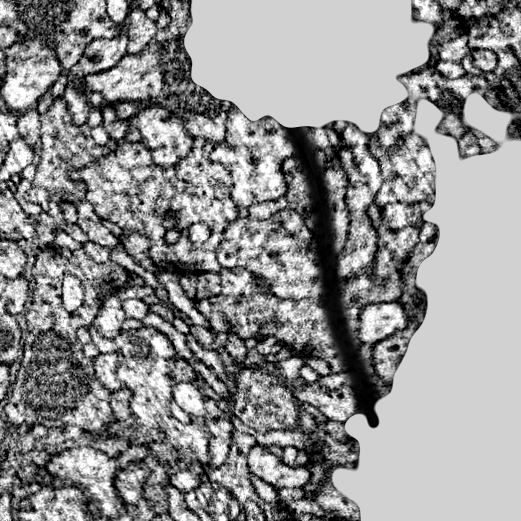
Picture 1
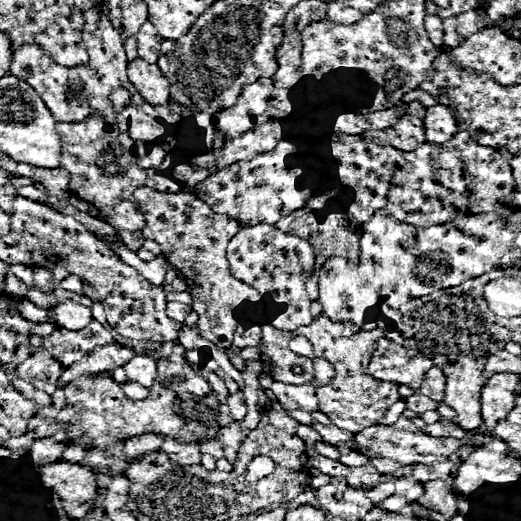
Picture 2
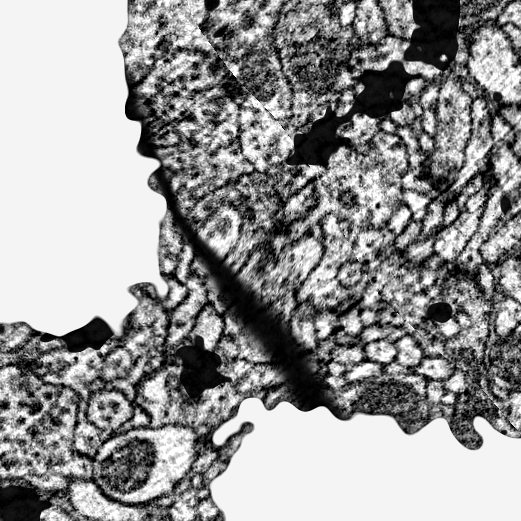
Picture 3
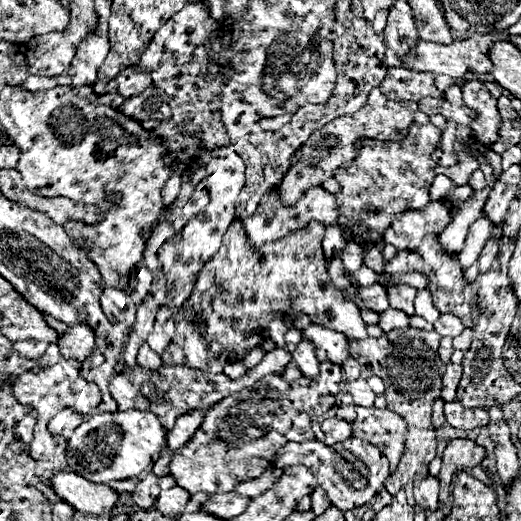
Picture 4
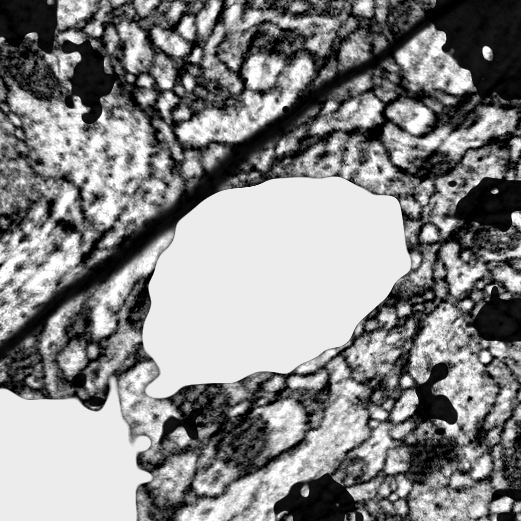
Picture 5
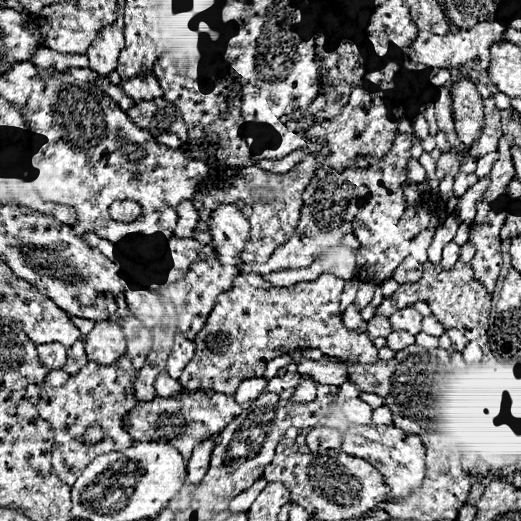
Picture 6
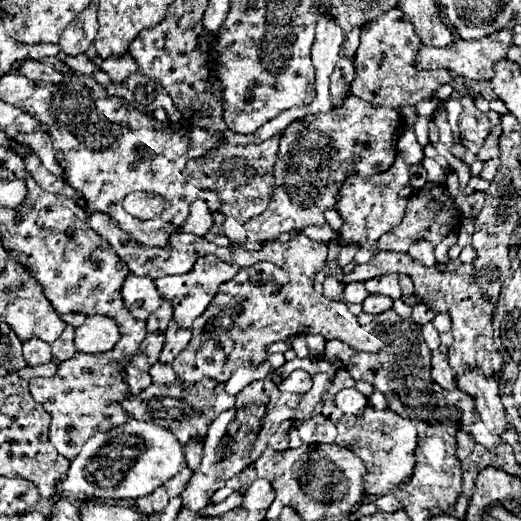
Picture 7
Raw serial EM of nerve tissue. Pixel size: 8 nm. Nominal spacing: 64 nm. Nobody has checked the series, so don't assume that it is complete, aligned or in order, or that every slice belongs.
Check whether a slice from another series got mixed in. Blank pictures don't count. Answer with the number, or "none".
5

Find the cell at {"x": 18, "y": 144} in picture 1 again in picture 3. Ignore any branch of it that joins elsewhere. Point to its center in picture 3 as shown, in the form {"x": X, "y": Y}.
{"x": 509, "y": 174}

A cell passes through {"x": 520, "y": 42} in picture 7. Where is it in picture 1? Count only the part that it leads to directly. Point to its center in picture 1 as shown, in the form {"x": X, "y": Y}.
{"x": 3, "y": 36}

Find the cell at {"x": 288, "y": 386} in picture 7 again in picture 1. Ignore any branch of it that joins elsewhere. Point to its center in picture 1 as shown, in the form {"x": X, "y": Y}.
{"x": 236, "y": 349}

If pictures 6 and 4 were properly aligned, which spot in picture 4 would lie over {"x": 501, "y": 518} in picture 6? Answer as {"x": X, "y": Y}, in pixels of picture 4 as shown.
{"x": 461, "y": 472}

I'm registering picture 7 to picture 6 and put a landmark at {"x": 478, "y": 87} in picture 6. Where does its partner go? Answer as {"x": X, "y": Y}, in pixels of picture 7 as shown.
{"x": 480, "y": 100}

